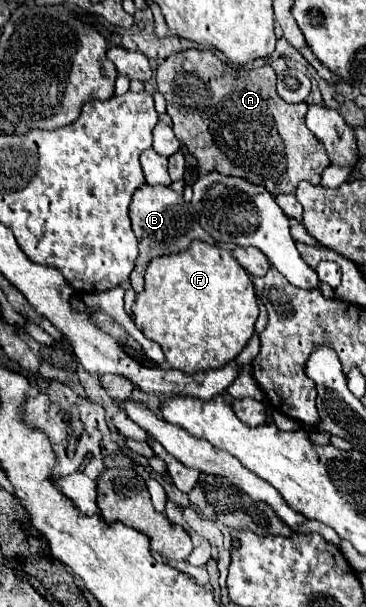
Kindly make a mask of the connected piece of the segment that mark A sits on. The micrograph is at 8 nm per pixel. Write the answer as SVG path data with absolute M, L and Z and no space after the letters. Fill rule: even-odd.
M186 49L172 53L156 69L158 89L166 97L166 113L172 117L172 129L182 145L198 159L202 171L218 171L230 177L242 177L250 183L264 185L270 195L294 193L300 181L320 185L330 157L324 145L306 129L304 115L308 105L290 105L276 93L276 73L270 65L256 69L236 69L220 61L212 51Z

